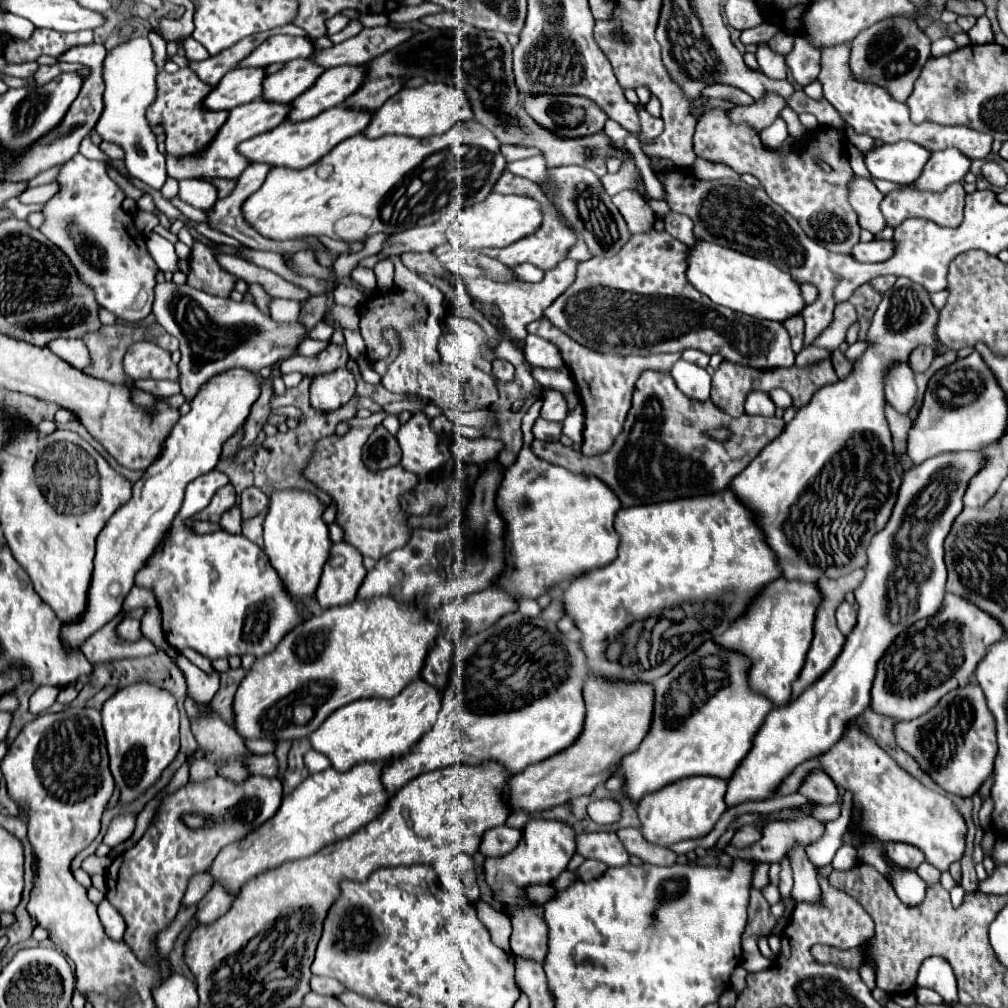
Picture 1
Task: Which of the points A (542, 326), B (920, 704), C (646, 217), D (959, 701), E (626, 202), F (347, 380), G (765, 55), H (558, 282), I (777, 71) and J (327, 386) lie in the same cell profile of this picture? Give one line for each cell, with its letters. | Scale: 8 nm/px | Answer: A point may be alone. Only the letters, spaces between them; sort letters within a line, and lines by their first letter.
A
B
C E
D
F J
G I
H

